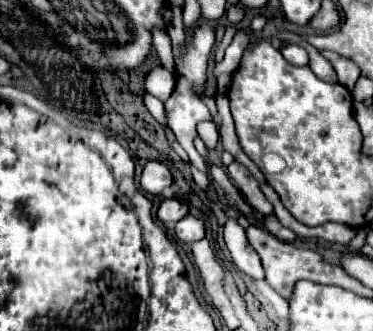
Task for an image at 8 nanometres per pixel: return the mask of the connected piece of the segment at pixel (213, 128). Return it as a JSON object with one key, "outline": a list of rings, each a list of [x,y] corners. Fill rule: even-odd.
{"outline":[[[204,121],[198,124],[197,131],[209,150],[215,149],[219,140],[219,130],[213,121]]]}

